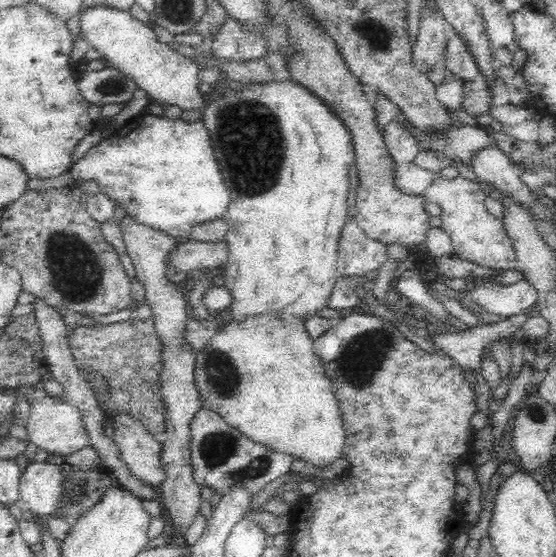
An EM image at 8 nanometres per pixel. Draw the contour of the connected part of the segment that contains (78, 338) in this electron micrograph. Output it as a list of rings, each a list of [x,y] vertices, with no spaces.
[[[152,317],[146,320],[129,318],[111,324],[75,326],[68,330],[69,346],[74,363],[83,370],[99,372],[110,382],[111,399],[101,406],[104,413],[129,412],[137,417],[153,436],[161,437],[165,429],[164,410],[159,395],[161,372],[160,344]]]

